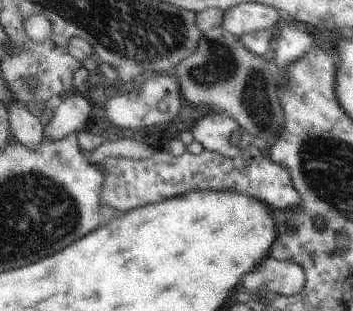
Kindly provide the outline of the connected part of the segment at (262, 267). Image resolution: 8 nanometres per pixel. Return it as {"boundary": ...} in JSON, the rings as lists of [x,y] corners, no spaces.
{"boundary":[[[268,258],[259,263],[257,271],[251,271],[243,277],[241,290],[247,293],[273,291],[277,295],[297,295],[305,286],[306,272],[299,263],[290,260]]]}

